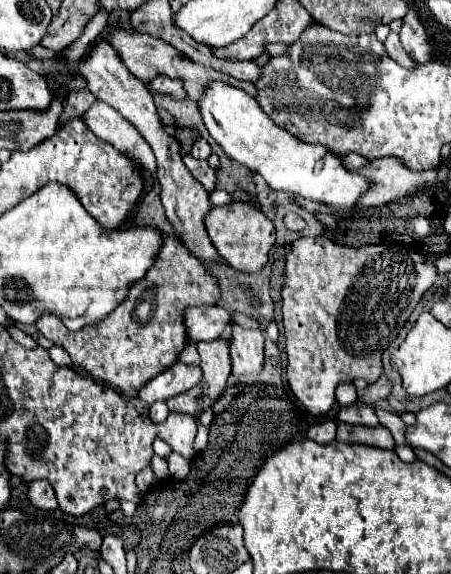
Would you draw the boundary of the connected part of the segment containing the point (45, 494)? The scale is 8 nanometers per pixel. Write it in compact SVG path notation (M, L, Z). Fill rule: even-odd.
M37 480L37 482L29 484L27 500L39 510L55 510L57 508L57 500L55 500L55 494L53 494L53 488L45 480Z

